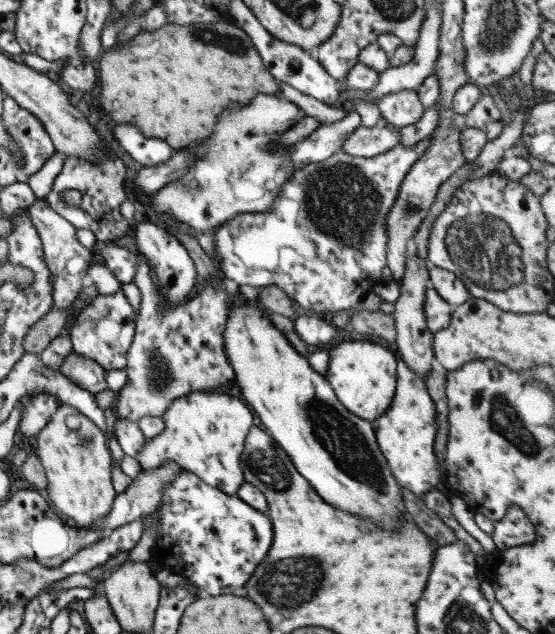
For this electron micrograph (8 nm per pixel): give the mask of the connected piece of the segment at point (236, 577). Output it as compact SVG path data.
M178 471L168 485L162 485L160 501L152 513L142 515L142 530L154 528L154 541L150 548L150 560L160 569L176 572L209 596L230 594L232 590L246 584L252 571L262 562L272 544L272 524L266 514L262 514L242 502L235 494L227 495L199 480L190 471Z

